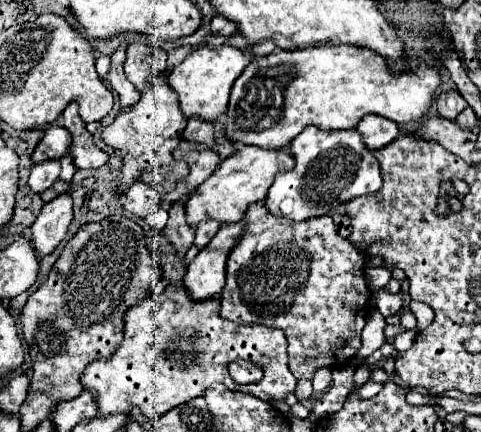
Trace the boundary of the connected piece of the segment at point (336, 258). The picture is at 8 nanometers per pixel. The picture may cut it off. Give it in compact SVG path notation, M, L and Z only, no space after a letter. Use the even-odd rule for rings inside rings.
M256 202L256 206L250 206L248 208L248 214L244 216L244 232L238 240L238 244L232 248L230 256L228 256L228 262L226 262L226 286L224 290L220 292L220 316L226 318L226 320L232 320L232 322L238 322L238 324L262 324L262 326L270 326L270 328L280 328L284 334L286 334L286 340L288 340L288 366L292 370L292 374L296 376L296 380L312 380L316 370L320 368L336 368L336 366L342 366L346 362L350 362L358 348L362 346L362 342L350 342L350 340L358 340L360 338L360 332L366 324L366 318L370 316L370 288L366 284L366 278L364 278L364 256L356 250L356 246L352 246L346 238L342 238L336 228L334 228L334 222L330 216L324 216L324 218L314 218L314 220L308 220L308 222L288 222L286 218L272 218L272 214L268 214L268 210L264 210L264 204L262 202Z

